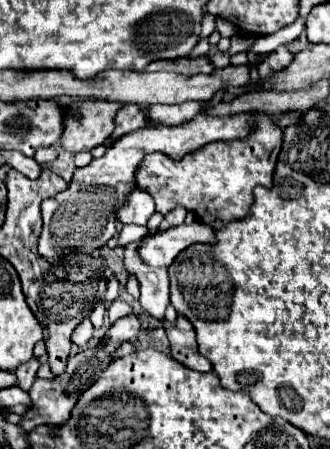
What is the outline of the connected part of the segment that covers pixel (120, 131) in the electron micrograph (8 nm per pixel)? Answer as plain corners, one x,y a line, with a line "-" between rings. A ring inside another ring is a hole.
124,103
116,115
116,129
110,137
110,141
114,143
118,137
126,135
126,133
132,133
136,131
138,127
144,127
146,125
146,119
144,119
144,113
138,105
130,105
130,103

